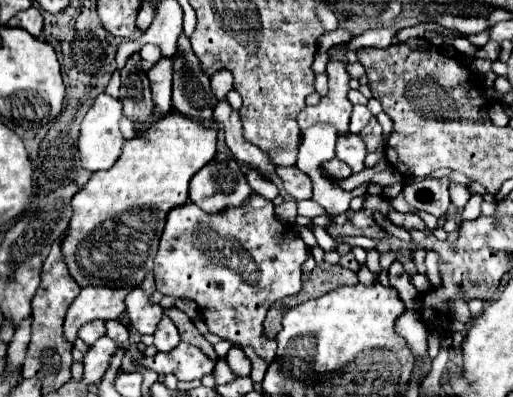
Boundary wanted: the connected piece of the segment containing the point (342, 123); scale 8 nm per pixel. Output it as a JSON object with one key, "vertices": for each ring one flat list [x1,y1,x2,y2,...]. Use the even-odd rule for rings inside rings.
{"vertices":[[330,60,326,66,326,74,330,88,328,96,324,96,318,106,304,108,298,114,298,124,302,130,306,130,316,122,330,122,336,126,338,134,346,134,352,114,352,102,348,100,350,76,346,72,346,64,340,60]]}

